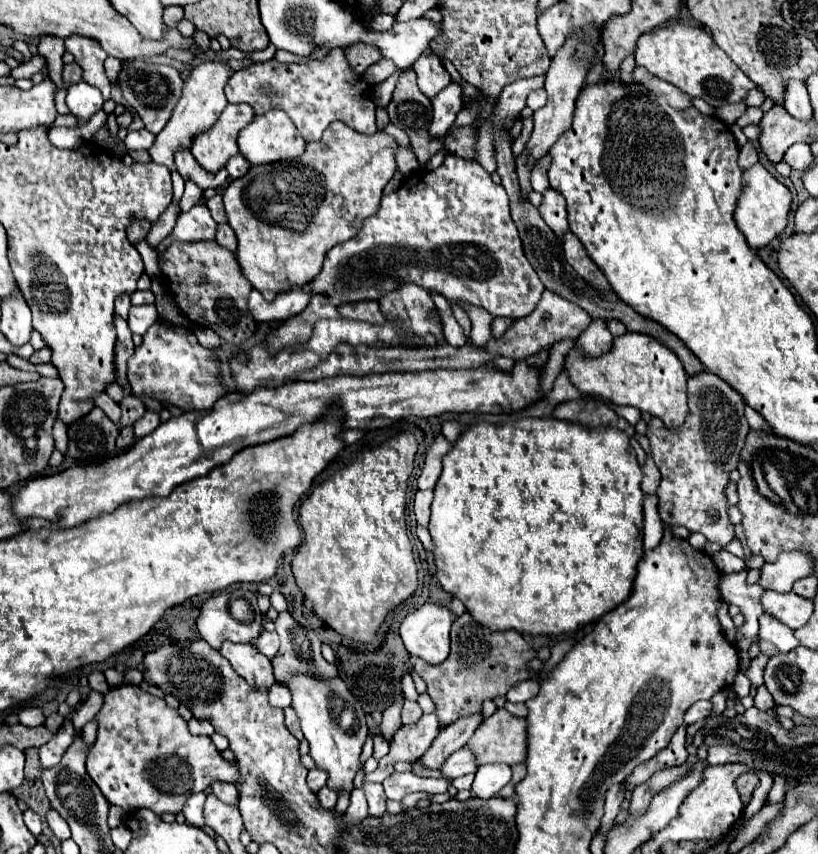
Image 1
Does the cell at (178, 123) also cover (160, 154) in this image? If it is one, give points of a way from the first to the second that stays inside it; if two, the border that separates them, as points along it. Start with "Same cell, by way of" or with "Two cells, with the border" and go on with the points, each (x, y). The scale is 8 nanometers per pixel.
Same cell, by way of (169, 139)

